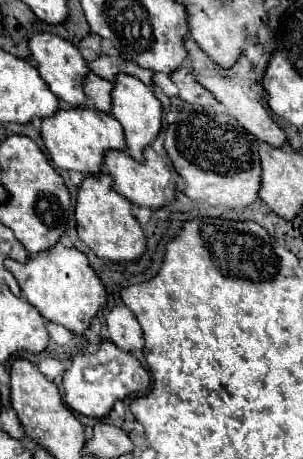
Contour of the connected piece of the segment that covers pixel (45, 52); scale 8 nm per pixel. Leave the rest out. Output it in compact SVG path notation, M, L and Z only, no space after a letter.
M37 32L31 40L29 40L29 50L33 60L37 62L37 70L43 78L43 82L49 86L49 90L63 100L67 106L81 106L85 104L85 94L83 94L83 76L89 72L87 62L83 60L81 52L69 42L63 40L57 34L49 34L49 32Z

